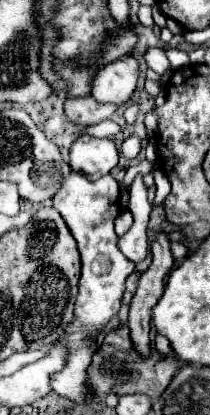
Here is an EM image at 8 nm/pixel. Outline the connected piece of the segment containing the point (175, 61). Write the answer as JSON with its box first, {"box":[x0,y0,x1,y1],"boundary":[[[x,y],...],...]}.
{"box":[165,48,190,71],"boundary":[[[177,48],[167,49],[165,50],[165,54],[171,65],[173,65],[172,68],[174,71],[190,64],[188,54],[182,50]]]}

